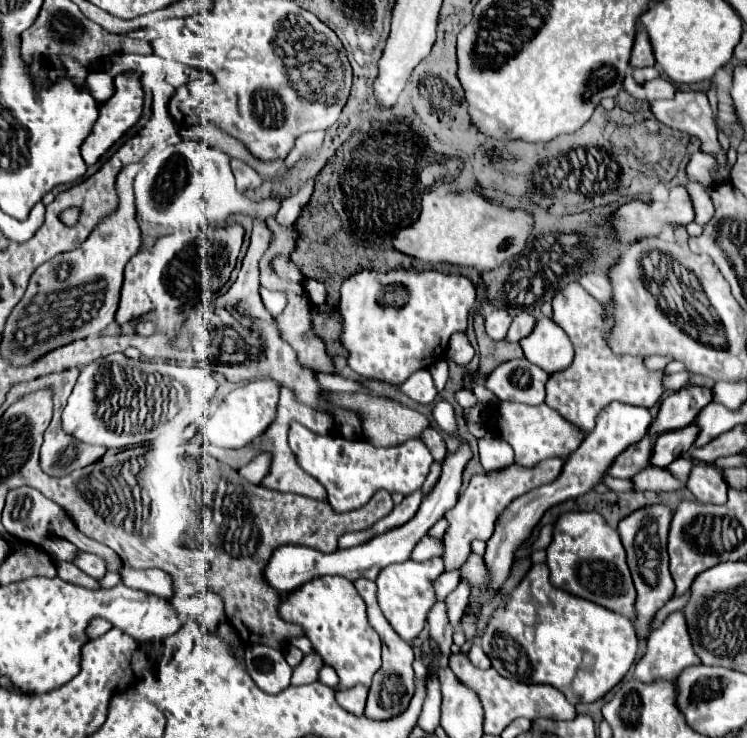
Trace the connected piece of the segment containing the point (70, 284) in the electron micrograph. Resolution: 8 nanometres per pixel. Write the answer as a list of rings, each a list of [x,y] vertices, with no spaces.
[[[139,163],[125,166],[117,177],[119,207],[107,217],[97,231],[89,235],[77,249],[55,255],[33,273],[27,293],[7,319],[1,349],[11,349],[11,361],[15,365],[27,365],[41,355],[85,339],[89,335],[101,335],[103,329],[115,321],[115,309],[119,307],[119,289],[123,285],[123,269],[127,261],[141,247],[141,229],[135,219],[133,199],[134,178]]]

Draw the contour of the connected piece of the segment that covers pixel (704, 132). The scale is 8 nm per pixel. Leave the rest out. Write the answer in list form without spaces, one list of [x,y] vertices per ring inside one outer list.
[[[677,93],[673,99],[649,101],[649,109],[657,117],[659,123],[663,123],[671,129],[685,131],[685,133],[695,135],[695,137],[701,139],[701,151],[707,153],[707,155],[713,155],[717,159],[717,169],[715,169],[715,175],[713,175],[715,185],[719,185],[723,181],[731,181],[731,167],[727,165],[727,153],[717,141],[717,127],[715,127],[713,113],[711,113],[711,107],[709,107],[709,101],[707,101],[705,93]]]

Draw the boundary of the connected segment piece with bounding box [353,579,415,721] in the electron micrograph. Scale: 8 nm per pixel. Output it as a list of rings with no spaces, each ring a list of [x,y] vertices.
[[[355,579],[353,581],[359,595],[365,599],[367,603],[367,615],[369,615],[369,623],[373,625],[373,629],[381,635],[381,641],[383,641],[383,665],[381,669],[375,673],[373,677],[373,685],[369,689],[369,699],[367,699],[367,707],[365,711],[369,713],[371,719],[391,719],[399,713],[403,713],[403,709],[407,709],[413,693],[415,693],[415,675],[413,675],[413,649],[407,641],[403,641],[395,631],[393,627],[387,623],[387,619],[383,617],[383,613],[379,611],[377,603],[375,603],[375,583],[369,581],[369,579]]]

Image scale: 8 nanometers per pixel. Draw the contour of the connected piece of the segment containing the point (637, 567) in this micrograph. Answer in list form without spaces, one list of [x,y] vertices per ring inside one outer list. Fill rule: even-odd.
[[[651,505],[647,509],[643,507],[619,523],[619,535],[627,551],[627,565],[637,589],[635,631],[639,639],[639,657],[645,653],[645,645],[647,645],[647,637],[649,637],[651,621],[655,613],[673,597],[673,591],[675,591],[675,583],[669,573],[669,557],[667,557],[669,523],[671,523],[671,509],[665,505]]]

